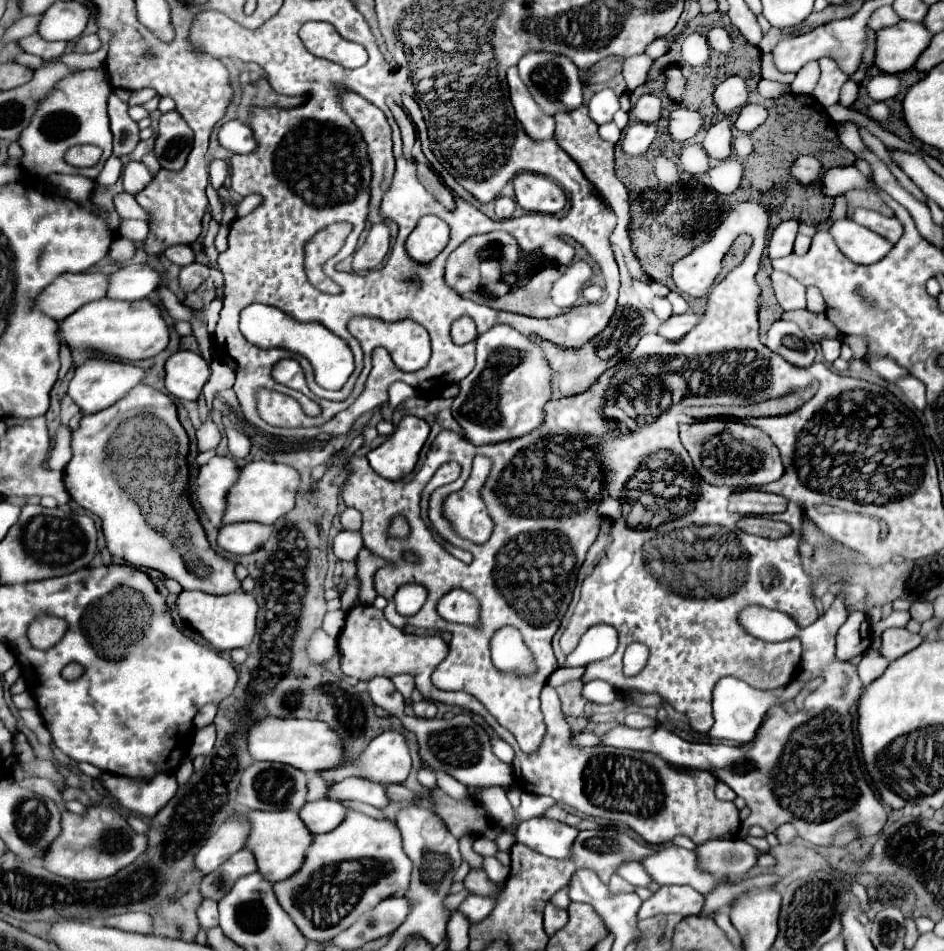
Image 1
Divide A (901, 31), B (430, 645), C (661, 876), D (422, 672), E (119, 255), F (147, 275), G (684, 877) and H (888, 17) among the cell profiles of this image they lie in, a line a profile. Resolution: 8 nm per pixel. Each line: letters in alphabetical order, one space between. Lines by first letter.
A
B D
C G
E
F
H

